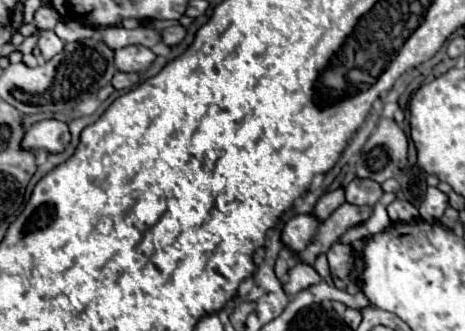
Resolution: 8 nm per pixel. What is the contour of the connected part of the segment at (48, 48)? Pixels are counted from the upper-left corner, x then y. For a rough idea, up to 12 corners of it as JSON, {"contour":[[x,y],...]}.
{"contour":[[53,31],[41,33],[37,47],[49,61],[65,43]]}

